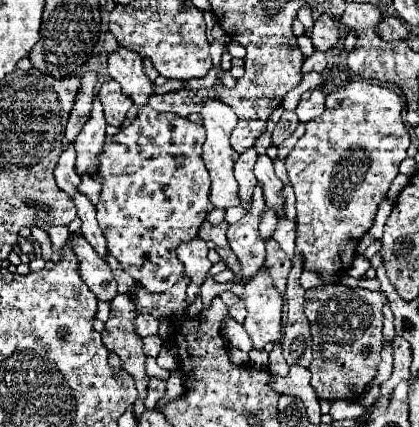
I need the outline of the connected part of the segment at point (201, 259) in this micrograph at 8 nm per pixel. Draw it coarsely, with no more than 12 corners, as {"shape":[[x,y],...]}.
{"shape":[[201,238],[181,242],[177,254],[193,278],[189,302],[199,294],[209,268],[207,244]]}

